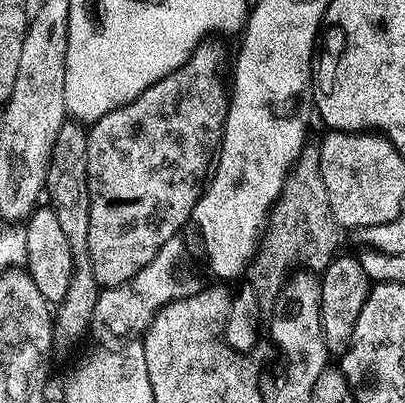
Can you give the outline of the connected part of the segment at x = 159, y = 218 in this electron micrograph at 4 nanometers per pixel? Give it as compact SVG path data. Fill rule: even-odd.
M207 36L182 66L160 78L126 106L107 112L88 127L87 172L91 196L89 247L98 283L112 287L129 281L154 260L167 240L178 237L192 219L193 209L214 165L229 111L230 87L221 77L231 70L231 50L217 36Z

